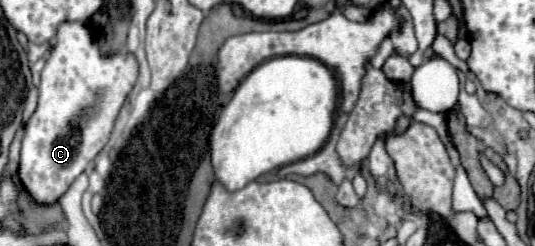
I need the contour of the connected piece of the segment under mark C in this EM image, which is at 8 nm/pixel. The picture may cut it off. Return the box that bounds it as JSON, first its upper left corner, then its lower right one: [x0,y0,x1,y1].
[19,21,139,205]

